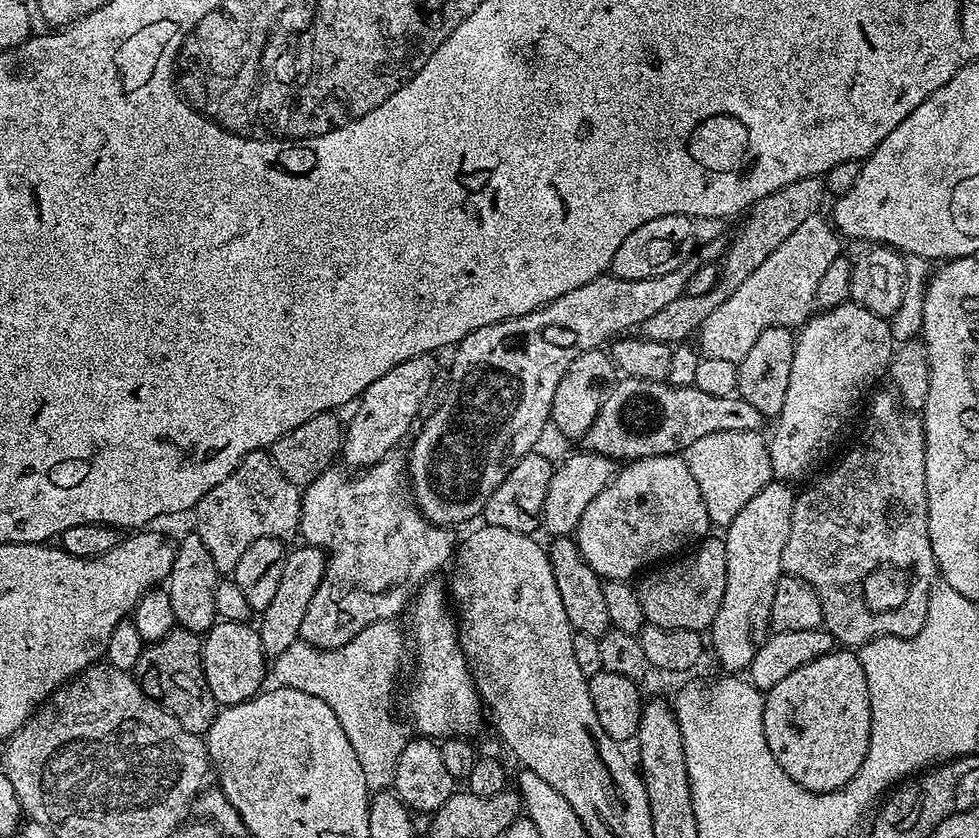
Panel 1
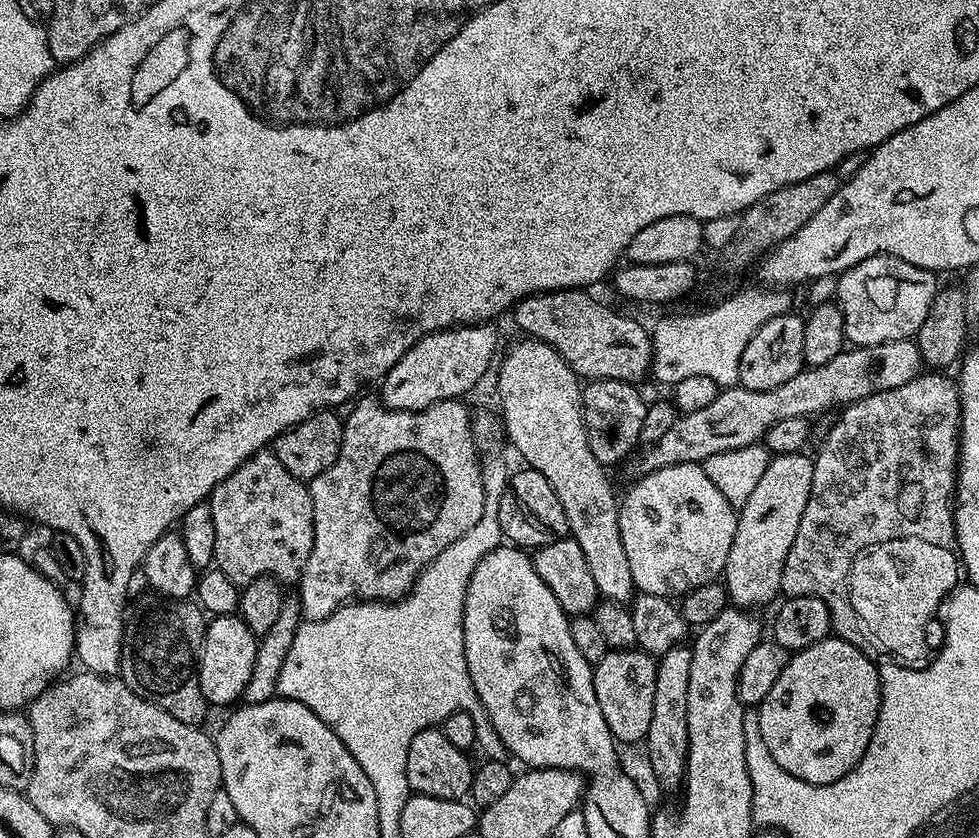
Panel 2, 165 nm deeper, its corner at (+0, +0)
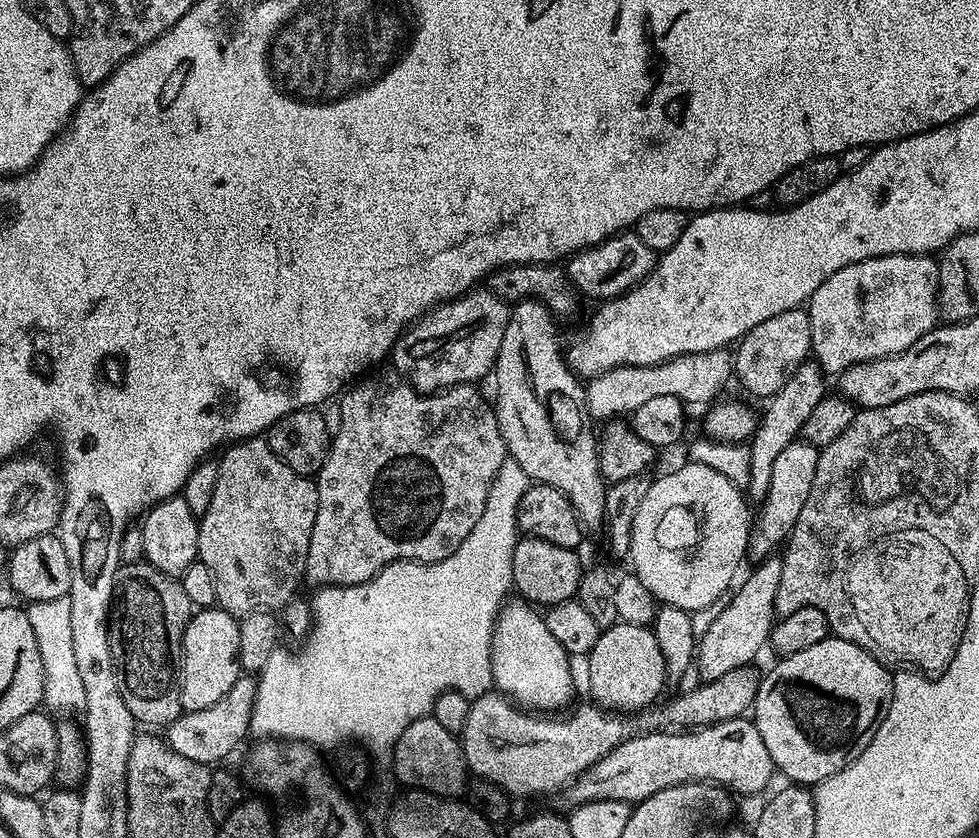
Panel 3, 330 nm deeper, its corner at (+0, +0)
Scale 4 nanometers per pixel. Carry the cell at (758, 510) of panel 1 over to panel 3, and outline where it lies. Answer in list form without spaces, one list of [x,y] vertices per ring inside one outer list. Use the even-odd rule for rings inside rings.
[[[793,442],[778,454],[774,461],[774,474],[770,478],[770,490],[759,505],[760,513],[755,513],[751,532],[748,533],[749,561],[764,562],[773,555],[776,547],[783,545],[791,536],[798,516],[802,514],[802,506],[806,506],[806,498],[810,498],[810,490],[814,486],[814,478],[818,474],[818,458],[820,449],[812,444]]]

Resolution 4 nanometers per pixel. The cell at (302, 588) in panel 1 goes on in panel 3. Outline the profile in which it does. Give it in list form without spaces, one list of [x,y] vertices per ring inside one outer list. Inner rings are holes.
[[[238,682],[218,702],[205,708],[193,707],[185,711],[173,724],[167,725],[166,736],[176,747],[178,754],[194,758],[209,766],[224,760],[247,737],[252,725],[252,711],[256,705],[256,688]]]

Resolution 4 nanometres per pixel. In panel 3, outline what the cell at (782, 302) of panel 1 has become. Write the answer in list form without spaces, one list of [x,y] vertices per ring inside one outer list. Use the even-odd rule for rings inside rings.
[[[715,348],[702,354],[686,354],[676,356],[672,360],[664,360],[661,364],[638,366],[624,364],[621,368],[612,368],[602,376],[597,376],[587,385],[588,412],[596,422],[607,422],[617,414],[631,414],[645,402],[654,398],[674,394],[680,400],[692,404],[704,404],[715,401],[720,391],[734,376],[734,356],[728,348]]]

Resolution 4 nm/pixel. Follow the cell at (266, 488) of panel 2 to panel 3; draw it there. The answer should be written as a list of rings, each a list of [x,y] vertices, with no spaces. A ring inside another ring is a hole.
[[[264,438],[237,442],[224,454],[224,461],[218,464],[214,498],[199,519],[199,559],[216,575],[216,582],[220,585],[219,603],[224,611],[243,618],[249,612],[283,609],[297,595],[296,587],[300,580],[302,584],[308,570],[310,538],[320,505],[315,483],[290,470],[282,458],[274,455]]]

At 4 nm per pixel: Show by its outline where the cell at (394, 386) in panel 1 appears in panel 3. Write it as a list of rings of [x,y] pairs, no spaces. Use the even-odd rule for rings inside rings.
[[[491,290],[473,291],[463,298],[433,310],[423,317],[403,337],[403,379],[425,394],[443,392],[456,384],[475,385],[484,375],[496,367],[498,350],[502,350],[502,338],[510,308]]]

